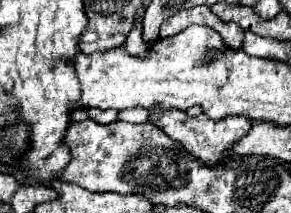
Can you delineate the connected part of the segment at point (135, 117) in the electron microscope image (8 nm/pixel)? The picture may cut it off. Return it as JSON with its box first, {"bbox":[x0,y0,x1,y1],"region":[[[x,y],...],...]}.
{"bbox":[120,108,150,124],"region":[[[132,108],[132,110],[122,110],[120,120],[132,122],[132,124],[144,124],[146,120],[150,122],[150,112],[144,108]]]}

